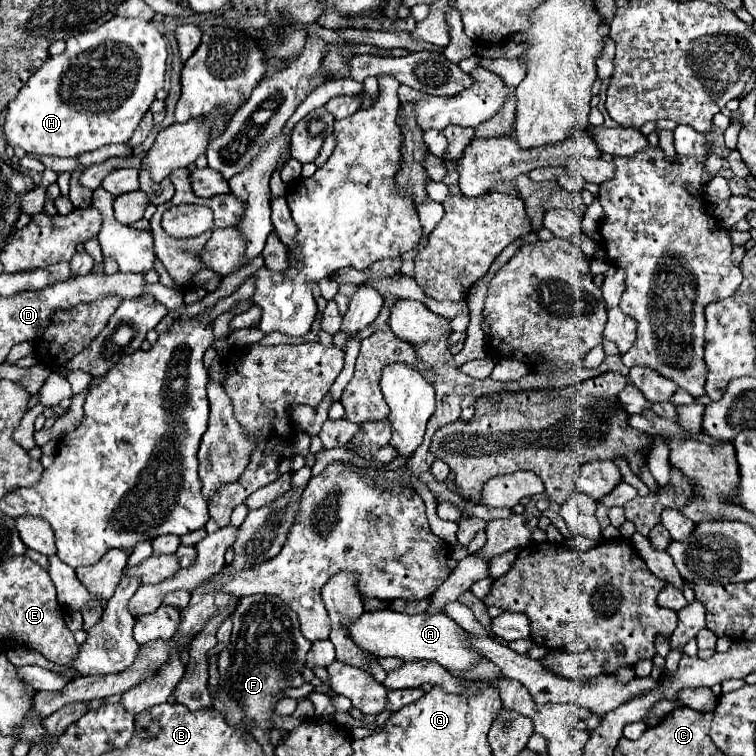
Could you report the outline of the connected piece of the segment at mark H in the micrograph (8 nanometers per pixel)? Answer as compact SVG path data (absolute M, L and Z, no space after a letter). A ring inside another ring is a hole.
M114 16L96 30L70 36L66 40L66 50L58 56L50 56L8 104L4 122L6 142L14 148L26 150L32 156L48 154L60 158L74 158L106 144L128 142L138 122L154 102L156 92L164 86L166 56L166 40L162 34L152 22L140 18Z

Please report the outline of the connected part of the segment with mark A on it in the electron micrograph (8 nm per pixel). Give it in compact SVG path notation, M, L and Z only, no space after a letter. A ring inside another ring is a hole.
M390 608L362 612L362 616L348 622L348 634L358 648L370 654L396 656L402 660L436 660L450 672L466 672L480 660L480 654L472 654L472 650L464 646L464 630L444 612L418 616L400 614Z

